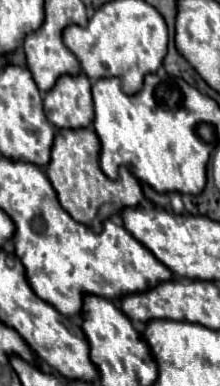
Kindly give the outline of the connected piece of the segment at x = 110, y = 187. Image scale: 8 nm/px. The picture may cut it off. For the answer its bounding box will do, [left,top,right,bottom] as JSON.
[45,129,145,231]

